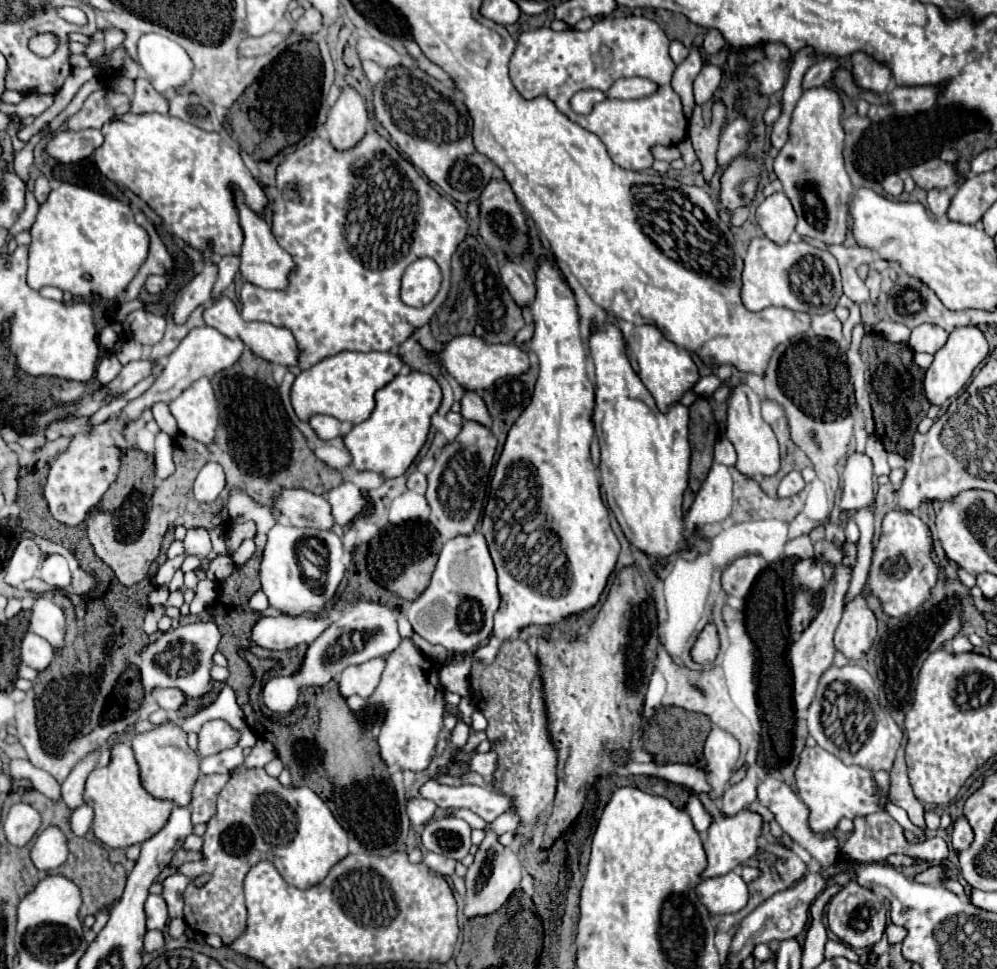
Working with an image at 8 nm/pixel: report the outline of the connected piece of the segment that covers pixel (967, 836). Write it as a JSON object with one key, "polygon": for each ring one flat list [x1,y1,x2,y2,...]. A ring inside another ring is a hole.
{"polygon":[[958,818,954,822,954,832,952,832,952,848,954,848,954,852,962,852,962,850,970,848,972,840,974,840,974,832,972,832,968,820]]}

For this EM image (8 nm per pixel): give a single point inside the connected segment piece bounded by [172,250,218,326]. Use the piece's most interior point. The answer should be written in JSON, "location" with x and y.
{"location":[197,293]}

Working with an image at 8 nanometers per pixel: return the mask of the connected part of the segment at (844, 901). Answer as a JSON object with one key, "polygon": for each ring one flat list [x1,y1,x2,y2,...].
{"polygon":[[850,880,832,900,828,902,828,928,850,948,870,948,876,944,886,928,886,904,874,896,872,890,860,886,856,880]]}

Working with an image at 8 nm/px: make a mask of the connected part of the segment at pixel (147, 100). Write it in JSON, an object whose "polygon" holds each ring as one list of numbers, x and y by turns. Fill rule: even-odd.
{"polygon":[[136,78,136,92,132,96,132,114,158,112,168,114,168,100,148,84,146,78]]}

